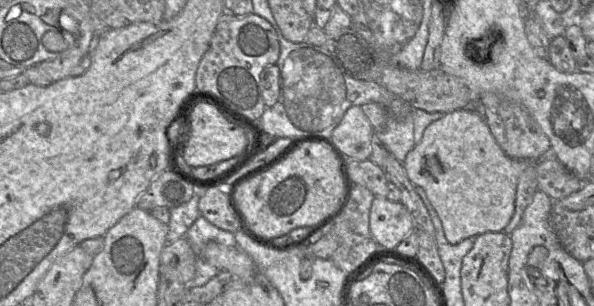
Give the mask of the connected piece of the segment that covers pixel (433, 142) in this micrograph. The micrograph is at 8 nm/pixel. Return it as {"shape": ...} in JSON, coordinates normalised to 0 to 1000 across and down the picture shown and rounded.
{"shape":[[[801,330],[727,399],[710,458],[685,503],[678,542],[692,595],[714,621],[742,719],[751,781],[774,791],[850,748],[867,693],[875,569],[891,529],[899,526],[875,526],[852,507]]]}

